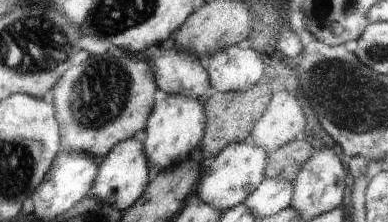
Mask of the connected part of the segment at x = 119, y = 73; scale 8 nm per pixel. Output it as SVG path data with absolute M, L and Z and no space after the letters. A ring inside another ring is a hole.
M127 53L91 57L83 65L69 69L69 73L61 79L61 85L55 89L55 105L65 139L79 141L69 141L65 145L92 155L101 165L113 147L145 129L147 117L152 115L151 107L157 91L155 78L144 57L135 59Z

